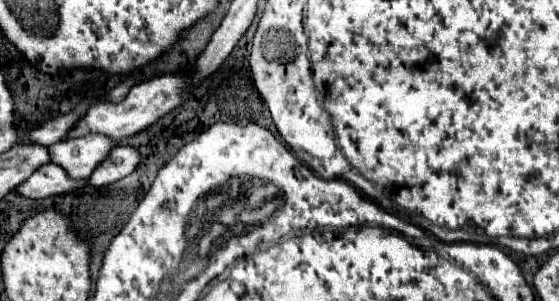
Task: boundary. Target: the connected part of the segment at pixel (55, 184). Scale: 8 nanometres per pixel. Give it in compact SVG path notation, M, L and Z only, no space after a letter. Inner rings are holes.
M48 163L32 173L28 181L24 181L16 191L20 195L26 195L30 199L44 199L50 195L62 195L76 189L82 189L88 183L88 179L70 179L62 167L56 163Z

